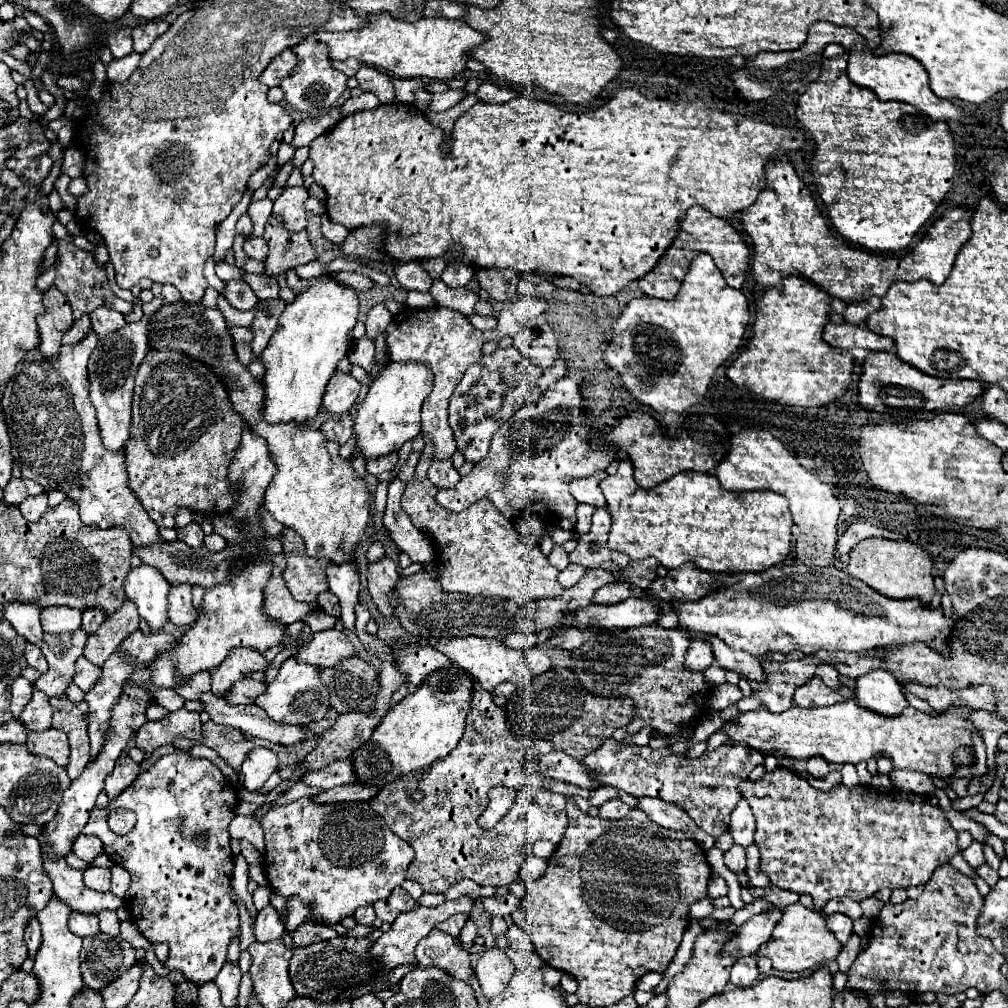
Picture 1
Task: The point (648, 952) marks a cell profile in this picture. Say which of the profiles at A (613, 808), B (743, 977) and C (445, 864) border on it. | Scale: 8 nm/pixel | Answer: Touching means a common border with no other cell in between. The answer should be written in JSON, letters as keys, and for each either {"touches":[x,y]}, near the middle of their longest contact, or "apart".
{"A":{"touches":[614,819]},"B":"apart","C":{"touches":[567,822]}}

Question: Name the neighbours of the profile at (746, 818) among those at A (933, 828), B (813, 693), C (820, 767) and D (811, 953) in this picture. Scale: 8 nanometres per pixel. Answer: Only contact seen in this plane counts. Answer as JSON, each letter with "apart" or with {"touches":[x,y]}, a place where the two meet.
{"A":{"touches":[752,815]},"B":"apart","C":"apart","D":"apart"}

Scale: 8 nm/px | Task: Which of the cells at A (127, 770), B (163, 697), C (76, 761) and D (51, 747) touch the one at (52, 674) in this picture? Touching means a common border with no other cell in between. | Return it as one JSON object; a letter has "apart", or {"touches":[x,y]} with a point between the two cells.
{"A":"apart","B":"apart","C":{"touches":[56,695]},"D":"apart"}

